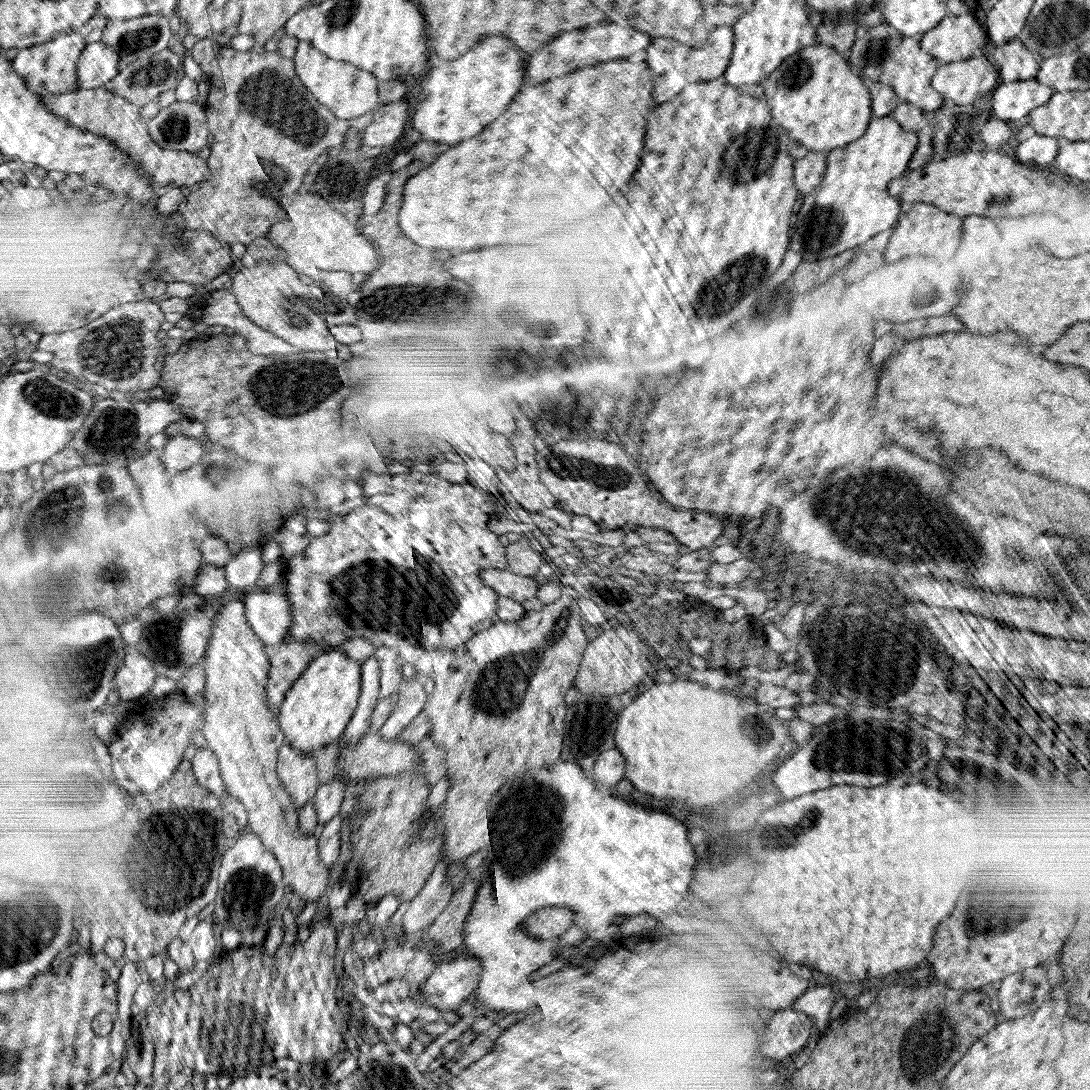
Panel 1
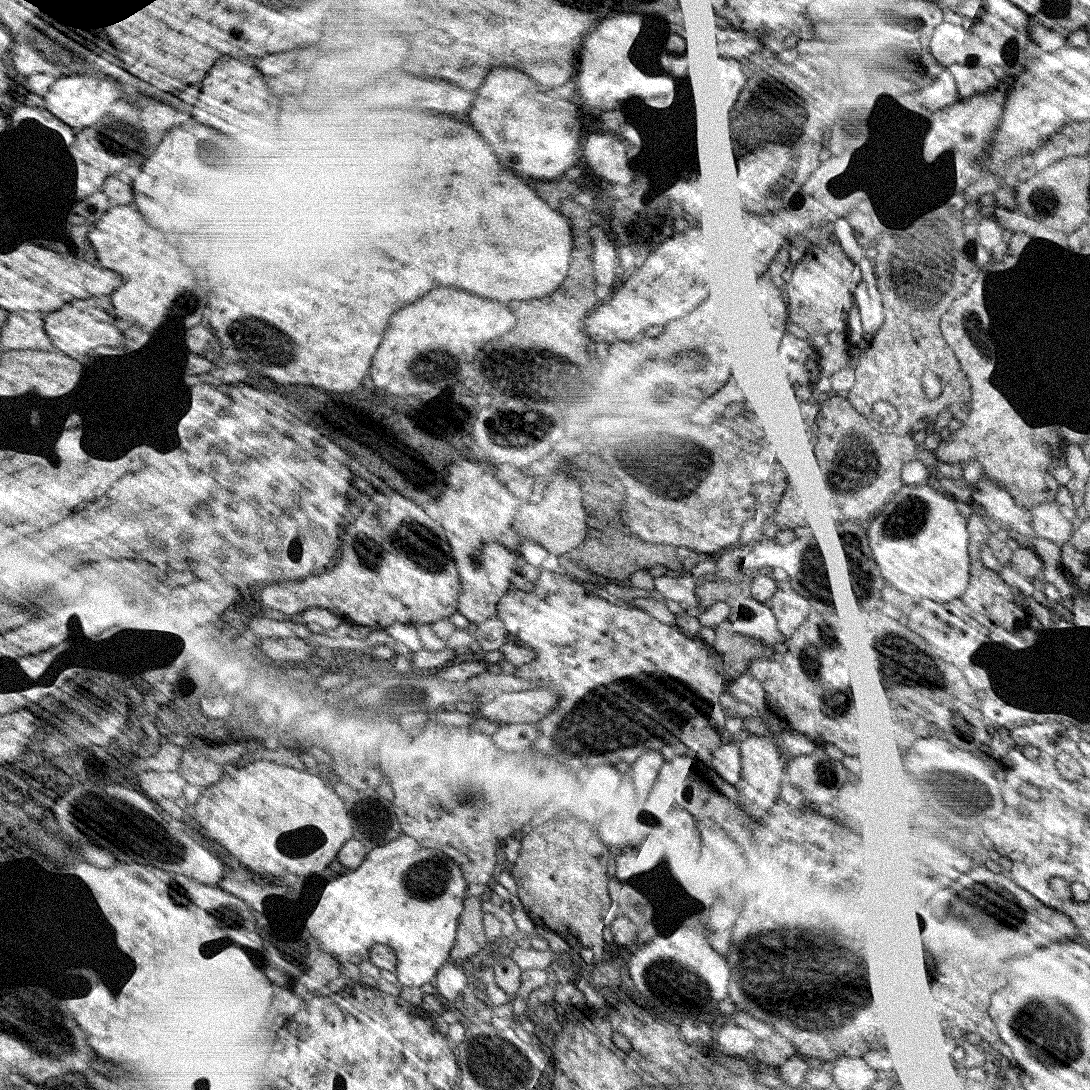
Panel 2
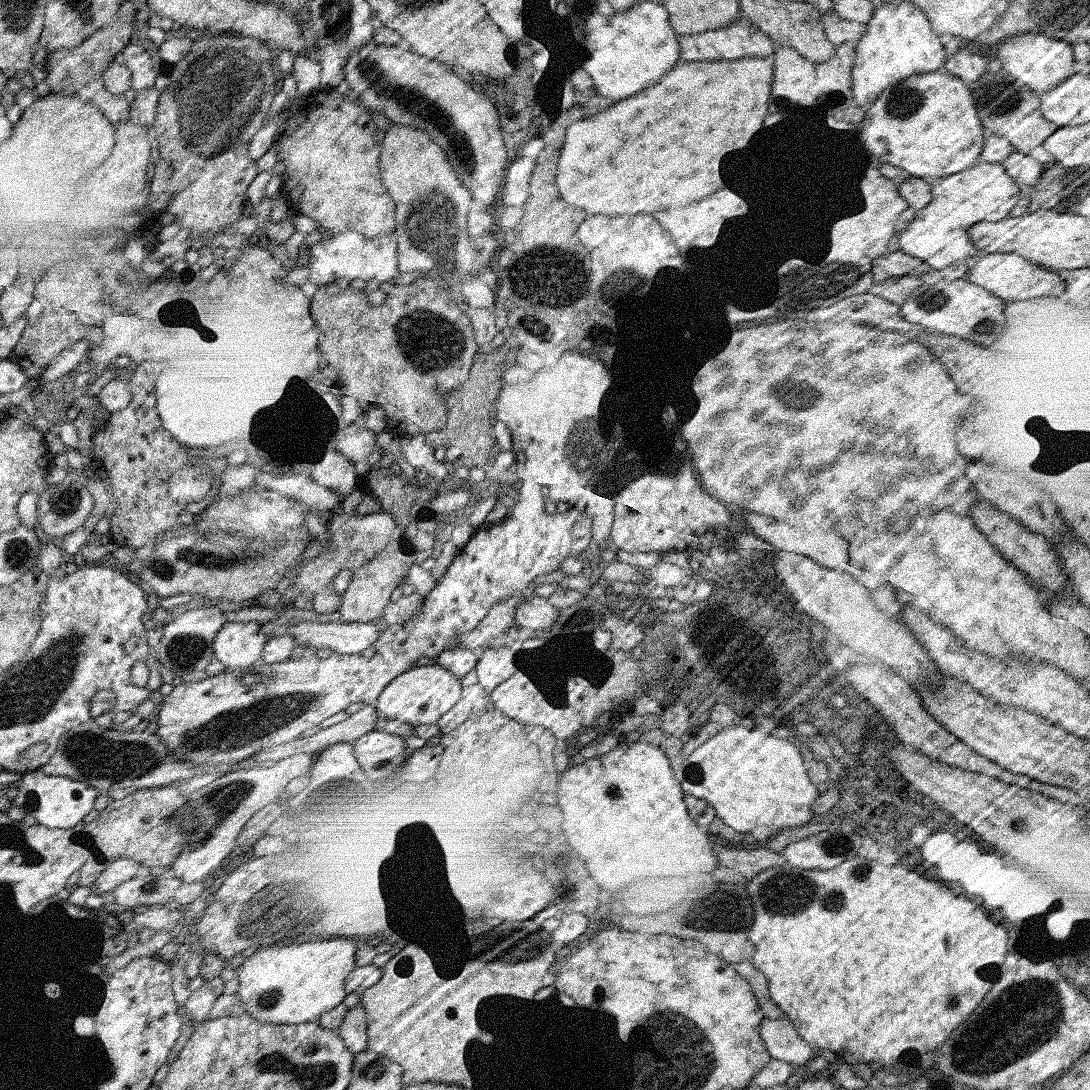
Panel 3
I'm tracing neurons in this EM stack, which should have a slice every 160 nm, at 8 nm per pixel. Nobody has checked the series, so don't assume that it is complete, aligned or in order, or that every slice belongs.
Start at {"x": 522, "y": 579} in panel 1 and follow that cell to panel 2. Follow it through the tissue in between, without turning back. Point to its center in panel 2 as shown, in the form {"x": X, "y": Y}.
{"x": 533, "y": 705}

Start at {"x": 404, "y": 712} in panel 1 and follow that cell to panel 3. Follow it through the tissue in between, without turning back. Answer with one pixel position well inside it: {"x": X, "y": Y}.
{"x": 496, "y": 665}

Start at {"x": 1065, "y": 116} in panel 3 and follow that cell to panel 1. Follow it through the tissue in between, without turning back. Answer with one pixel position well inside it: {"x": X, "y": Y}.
{"x": 957, "y": 38}

